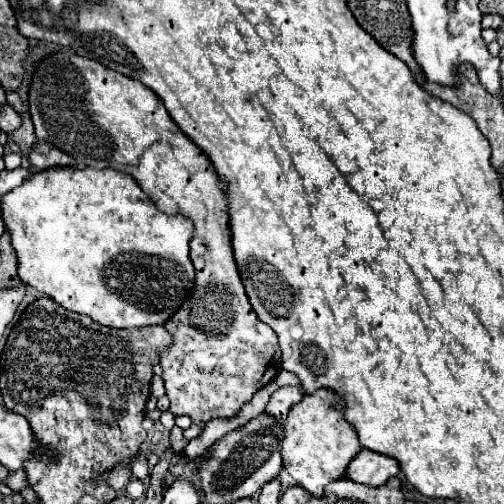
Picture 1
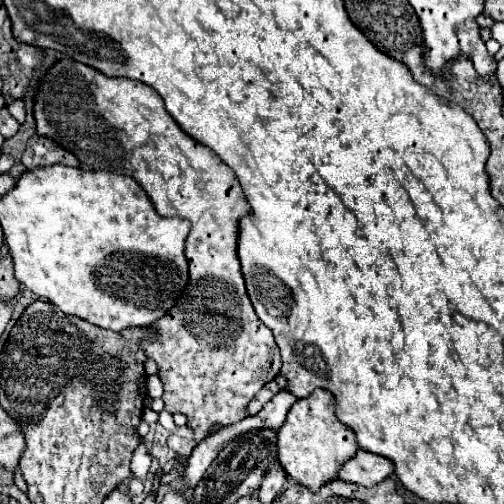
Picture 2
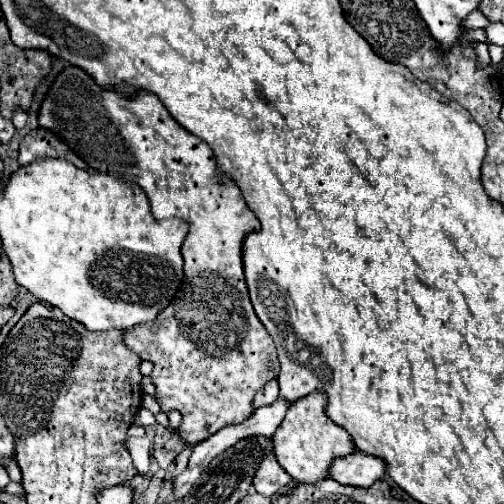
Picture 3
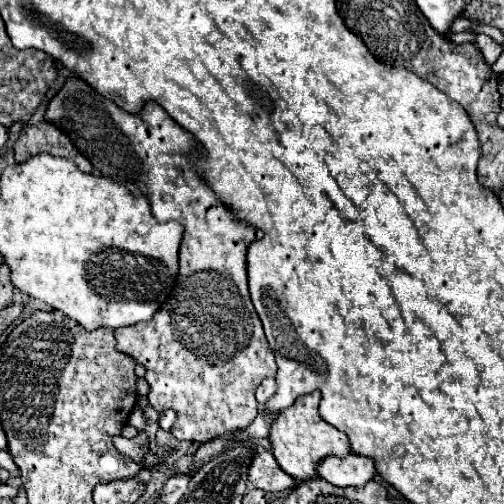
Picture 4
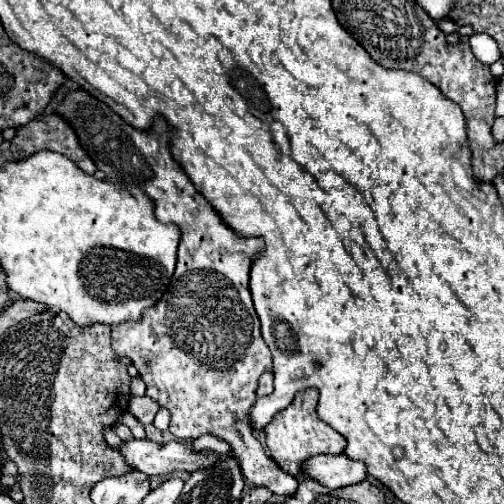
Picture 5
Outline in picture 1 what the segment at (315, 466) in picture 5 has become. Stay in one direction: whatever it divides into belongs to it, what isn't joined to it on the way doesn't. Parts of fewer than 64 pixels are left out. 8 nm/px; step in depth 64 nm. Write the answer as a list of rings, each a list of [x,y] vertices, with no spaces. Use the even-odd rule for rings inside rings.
[[[362,450],[346,468],[346,478],[352,478],[354,482],[366,484],[366,486],[380,486],[384,484],[388,478],[398,476],[400,466],[396,464],[396,460],[392,460],[390,456],[372,452],[372,450]]]

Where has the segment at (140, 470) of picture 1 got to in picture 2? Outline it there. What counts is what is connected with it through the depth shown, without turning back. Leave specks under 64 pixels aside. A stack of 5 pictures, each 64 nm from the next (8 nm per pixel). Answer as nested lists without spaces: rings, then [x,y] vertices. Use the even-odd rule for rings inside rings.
[[[140,442],[134,450],[134,456],[132,456],[132,472],[138,480],[144,480],[146,474],[148,474],[150,468],[150,454],[146,450],[146,444]]]

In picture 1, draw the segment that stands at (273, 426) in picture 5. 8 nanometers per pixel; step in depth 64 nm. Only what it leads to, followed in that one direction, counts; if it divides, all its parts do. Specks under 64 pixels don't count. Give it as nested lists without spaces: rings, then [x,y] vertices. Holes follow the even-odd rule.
[[[320,388],[294,404],[284,422],[284,438],[280,448],[282,464],[288,474],[312,496],[320,496],[324,486],[332,480],[344,478],[346,466],[362,450],[356,430],[344,420],[342,412],[344,402],[340,396],[328,388]]]

